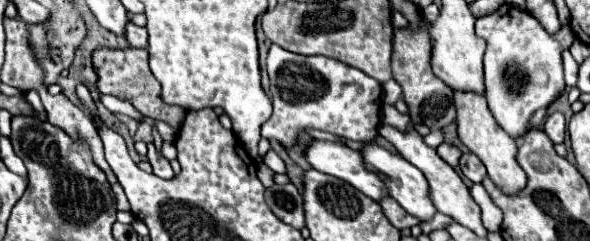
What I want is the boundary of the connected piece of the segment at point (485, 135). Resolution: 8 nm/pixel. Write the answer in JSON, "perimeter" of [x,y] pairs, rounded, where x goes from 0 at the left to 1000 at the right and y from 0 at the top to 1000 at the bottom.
{"perimeter":[[[771,382],[771,448],[775,448],[775,548],[781,589],[815,656],[815,672],[825,697],[825,730],[842,763],[842,780],[859,805],[873,813],[893,772],[893,722],[876,672],[876,589],[846,531],[842,498],[836,490],[822,398],[812,390],[788,390],[788,382]]]}

